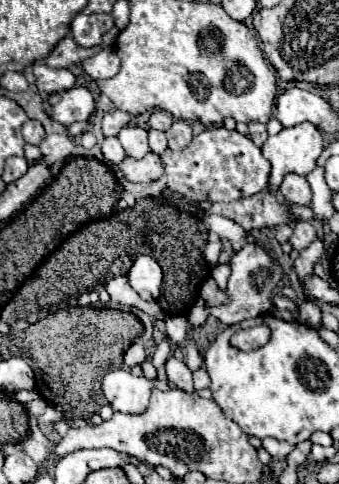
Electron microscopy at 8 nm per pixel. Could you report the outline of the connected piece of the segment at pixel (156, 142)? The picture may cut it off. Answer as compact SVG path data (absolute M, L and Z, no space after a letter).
M149 129L149 147L151 147L151 151L155 151L155 153L161 155L167 149L165 133L163 131L155 131L155 129Z

